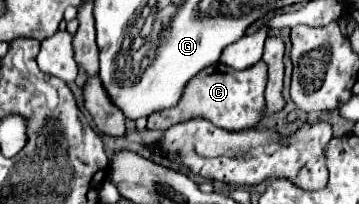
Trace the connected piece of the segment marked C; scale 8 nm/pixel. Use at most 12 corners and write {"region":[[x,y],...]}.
{"region":[[266,64],[202,70],[174,108],[152,114],[166,130],[200,116],[246,130],[264,114]]}

